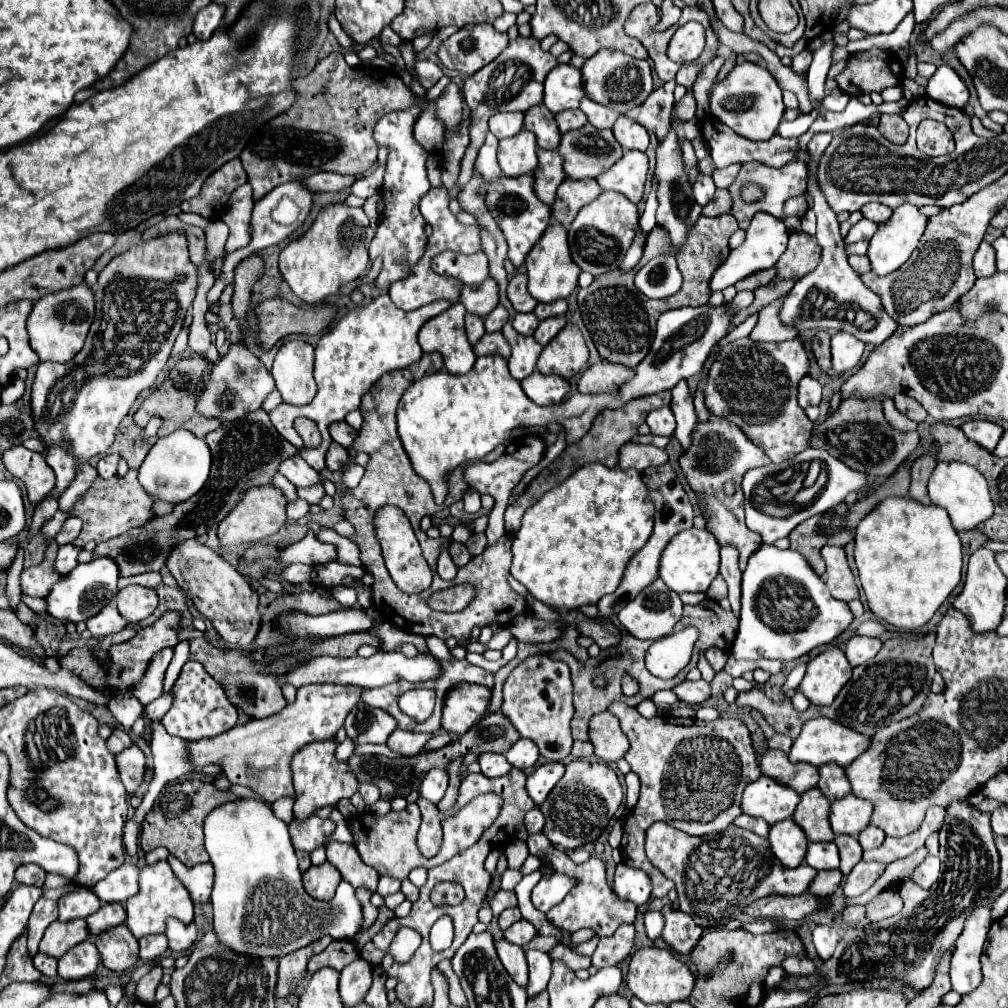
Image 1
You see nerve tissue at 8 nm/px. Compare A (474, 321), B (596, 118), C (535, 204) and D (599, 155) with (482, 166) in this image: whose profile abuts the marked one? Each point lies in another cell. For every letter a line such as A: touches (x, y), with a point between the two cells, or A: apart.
A: apart
B: apart
C: touches (496, 179)
D: apart

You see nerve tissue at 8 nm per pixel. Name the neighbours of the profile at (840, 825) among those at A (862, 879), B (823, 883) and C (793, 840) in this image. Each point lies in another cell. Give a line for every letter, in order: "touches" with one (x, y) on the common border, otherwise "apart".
A: apart
B: apart
C: apart

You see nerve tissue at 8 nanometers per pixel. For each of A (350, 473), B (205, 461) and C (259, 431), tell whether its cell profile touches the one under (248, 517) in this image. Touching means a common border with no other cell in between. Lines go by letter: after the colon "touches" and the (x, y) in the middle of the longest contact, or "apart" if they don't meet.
A: apart
B: apart
C: touches (241, 500)

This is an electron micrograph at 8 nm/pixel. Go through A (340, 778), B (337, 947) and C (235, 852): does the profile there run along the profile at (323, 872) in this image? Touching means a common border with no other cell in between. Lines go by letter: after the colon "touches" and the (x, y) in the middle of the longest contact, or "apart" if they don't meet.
A: apart
B: apart
C: touches (314, 897)

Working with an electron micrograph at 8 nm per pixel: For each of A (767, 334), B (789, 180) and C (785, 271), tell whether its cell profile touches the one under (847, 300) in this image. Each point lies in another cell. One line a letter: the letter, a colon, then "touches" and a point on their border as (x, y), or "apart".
A: touches (782, 321)
B: touches (807, 178)
C: touches (819, 260)

